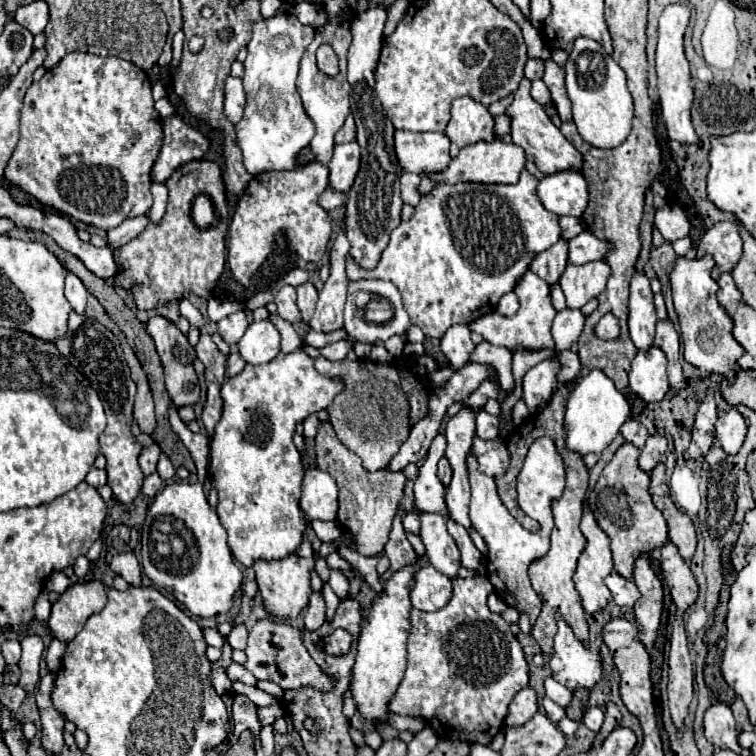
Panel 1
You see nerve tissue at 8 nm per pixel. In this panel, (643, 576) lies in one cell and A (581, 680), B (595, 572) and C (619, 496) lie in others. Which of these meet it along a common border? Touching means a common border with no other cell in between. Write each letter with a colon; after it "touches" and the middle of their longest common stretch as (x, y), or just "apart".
A: apart
B: apart
C: touches (635, 562)

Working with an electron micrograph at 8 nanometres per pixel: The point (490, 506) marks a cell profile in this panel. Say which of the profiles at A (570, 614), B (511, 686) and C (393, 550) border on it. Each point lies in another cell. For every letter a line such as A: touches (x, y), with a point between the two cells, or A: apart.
A: touches (530, 579)
B: touches (490, 581)
C: apart

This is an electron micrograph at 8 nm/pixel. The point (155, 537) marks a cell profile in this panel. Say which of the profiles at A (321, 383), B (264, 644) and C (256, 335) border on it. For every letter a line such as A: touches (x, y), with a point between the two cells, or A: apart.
A: touches (226, 537)
B: apart
C: apart

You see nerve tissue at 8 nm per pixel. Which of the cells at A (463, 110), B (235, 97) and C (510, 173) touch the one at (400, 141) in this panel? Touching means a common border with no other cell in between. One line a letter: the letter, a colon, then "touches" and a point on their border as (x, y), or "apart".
A: touches (449, 144)
B: apart
C: touches (441, 170)

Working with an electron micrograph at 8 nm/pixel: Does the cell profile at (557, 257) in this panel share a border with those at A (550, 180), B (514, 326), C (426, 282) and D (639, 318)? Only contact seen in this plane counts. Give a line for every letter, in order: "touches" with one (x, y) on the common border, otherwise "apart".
A: apart
B: touches (538, 276)
C: touches (542, 251)
D: apart

